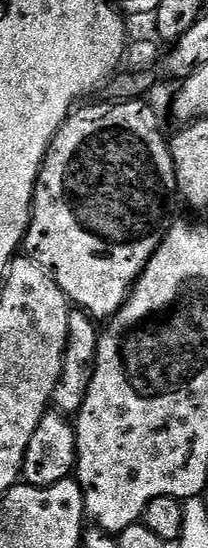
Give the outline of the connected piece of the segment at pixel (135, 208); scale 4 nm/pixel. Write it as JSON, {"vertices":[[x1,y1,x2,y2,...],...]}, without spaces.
{"vertices":[[140,98,123,99,120,101,108,101,109,103,97,103,94,107,78,106,65,120,64,125,55,133,51,145,45,154,45,160,41,166,41,172,37,178,37,184,33,190,33,208,29,218,29,228,25,234,23,244,24,254,30,259,39,261,47,273,63,289,63,293,68,297,70,304,74,308,86,311,97,321,108,321,116,315,117,310,125,303,125,298,133,290,133,284,143,273,147,261,159,249,159,245,165,240,165,234,169,232,171,224,174,222,173,210,179,207,179,196,177,194,177,178,175,177,175,165,171,161,169,152,170,140,165,139,161,132,161,119,148,107,147,104,141,103]]}

